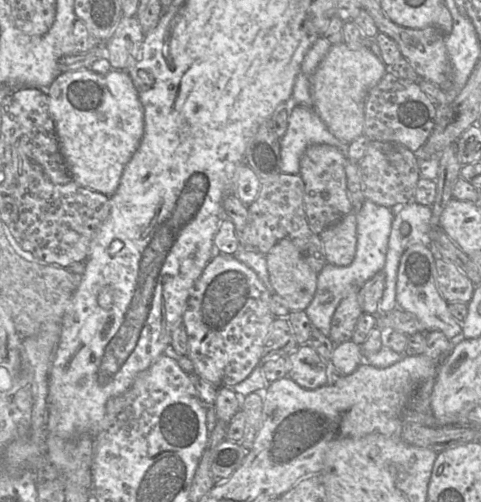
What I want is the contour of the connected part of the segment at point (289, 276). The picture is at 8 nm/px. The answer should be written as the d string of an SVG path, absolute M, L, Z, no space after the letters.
M289 239L278 241L265 257L270 283L275 293L286 302L290 312L304 311L315 295L318 274L310 268L298 248Z

